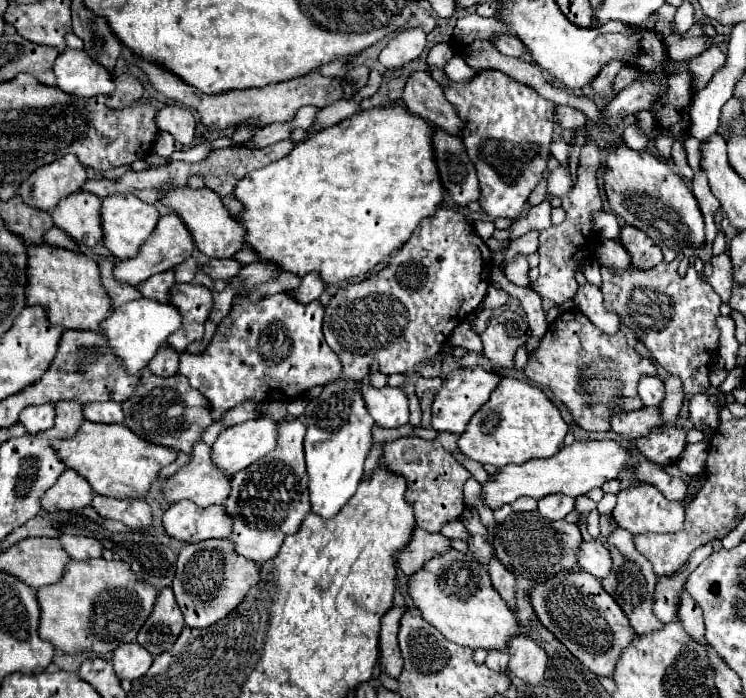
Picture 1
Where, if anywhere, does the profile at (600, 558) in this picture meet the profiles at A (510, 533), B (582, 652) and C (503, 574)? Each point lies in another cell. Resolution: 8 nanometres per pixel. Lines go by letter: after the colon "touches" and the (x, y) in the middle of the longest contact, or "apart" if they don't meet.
A: touches (576, 553)
B: touches (589, 572)
C: apart

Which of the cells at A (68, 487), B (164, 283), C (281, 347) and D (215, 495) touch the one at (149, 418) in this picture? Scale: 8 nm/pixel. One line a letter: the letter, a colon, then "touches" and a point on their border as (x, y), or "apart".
A: apart
B: apart
C: touches (201, 394)
D: touches (193, 444)

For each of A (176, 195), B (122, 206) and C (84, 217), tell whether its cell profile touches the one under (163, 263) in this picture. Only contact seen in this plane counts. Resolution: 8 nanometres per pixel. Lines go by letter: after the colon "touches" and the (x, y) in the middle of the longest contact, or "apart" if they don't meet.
A: touches (185, 227)
B: touches (141, 243)
C: apart

